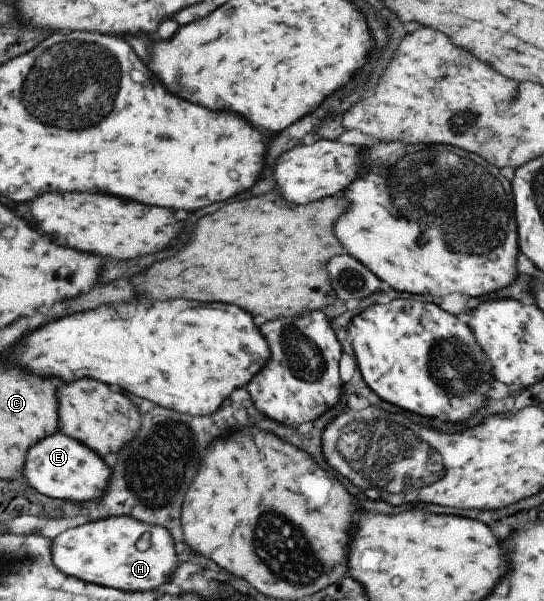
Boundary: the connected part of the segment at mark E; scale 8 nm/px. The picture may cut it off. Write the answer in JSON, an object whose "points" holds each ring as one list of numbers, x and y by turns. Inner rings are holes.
{"points":[[60,431,44,437,42,441,36,441,26,451,22,474,28,481,28,485,38,493,52,499,63,499,71,504,94,501,110,485,108,460,95,454,83,443,66,437,66,434]]}

